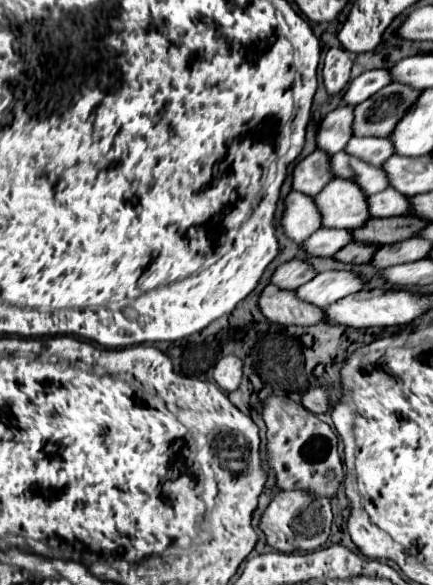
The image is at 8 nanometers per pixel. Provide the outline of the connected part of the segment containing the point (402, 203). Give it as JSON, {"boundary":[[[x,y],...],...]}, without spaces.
{"boundary":[[[394,189],[380,191],[378,195],[370,195],[368,199],[370,205],[370,217],[394,217],[394,215],[406,215],[410,209],[408,197],[400,195]]]}

